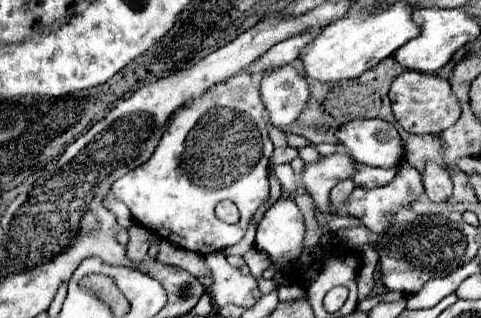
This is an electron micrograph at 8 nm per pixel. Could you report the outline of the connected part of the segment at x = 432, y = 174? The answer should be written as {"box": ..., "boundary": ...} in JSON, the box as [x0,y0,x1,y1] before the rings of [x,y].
{"box":[424,161,452,201],"boundary":[[[428,161],[424,171],[424,189],[430,201],[448,201],[452,195],[452,181],[448,169]]]}

